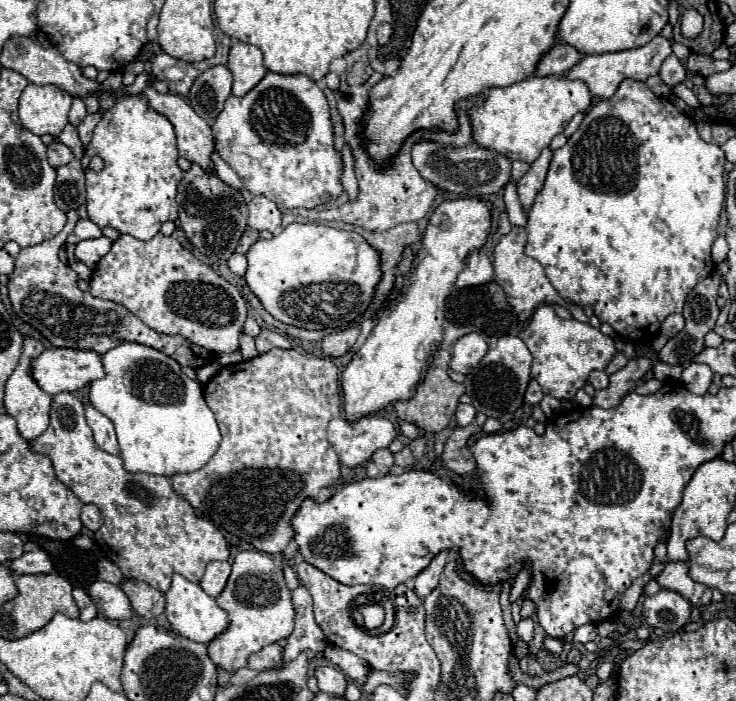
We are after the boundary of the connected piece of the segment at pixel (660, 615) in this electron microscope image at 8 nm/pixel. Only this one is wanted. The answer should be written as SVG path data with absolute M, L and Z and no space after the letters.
M662 589L644 601L642 615L650 627L678 633L690 621L690 603L680 593Z

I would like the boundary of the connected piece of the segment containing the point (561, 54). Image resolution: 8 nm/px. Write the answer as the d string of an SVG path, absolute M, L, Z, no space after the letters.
M556 43L538 63L536 75L564 75L568 73L576 63L580 63L584 55L566 43Z

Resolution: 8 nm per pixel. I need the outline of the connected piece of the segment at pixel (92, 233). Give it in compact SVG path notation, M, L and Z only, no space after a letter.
M78 219L72 235L74 235L74 237L68 237L66 241L68 241L68 243L80 243L80 241L84 241L84 239L100 237L102 231L100 231L100 227L98 227L96 223L92 223L90 219Z

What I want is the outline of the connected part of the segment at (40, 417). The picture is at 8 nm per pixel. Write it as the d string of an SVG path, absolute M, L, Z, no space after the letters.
M24 337L24 345L22 345L22 357L18 367L14 369L14 373L10 375L8 383L6 383L6 395L4 395L4 405L6 405L6 413L12 415L18 423L18 431L26 441L34 441L36 437L40 437L48 425L50 425L50 409L52 409L52 401L54 397L44 393L40 389L40 385L34 381L32 377L32 361L44 351L44 345L34 339L34 337Z

